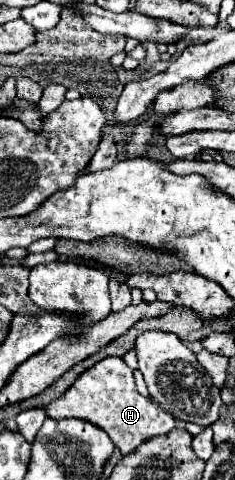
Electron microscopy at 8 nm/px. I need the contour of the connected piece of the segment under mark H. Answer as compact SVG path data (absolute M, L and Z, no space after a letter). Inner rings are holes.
M121 357L101 359L99 363L83 371L59 399L55 399L45 407L45 413L47 417L53 417L57 421L67 417L81 417L99 425L121 449L123 455L129 455L143 441L155 435L169 433L177 425L175 419L165 409L161 409L151 397L143 397L135 389L133 371L125 365Z

